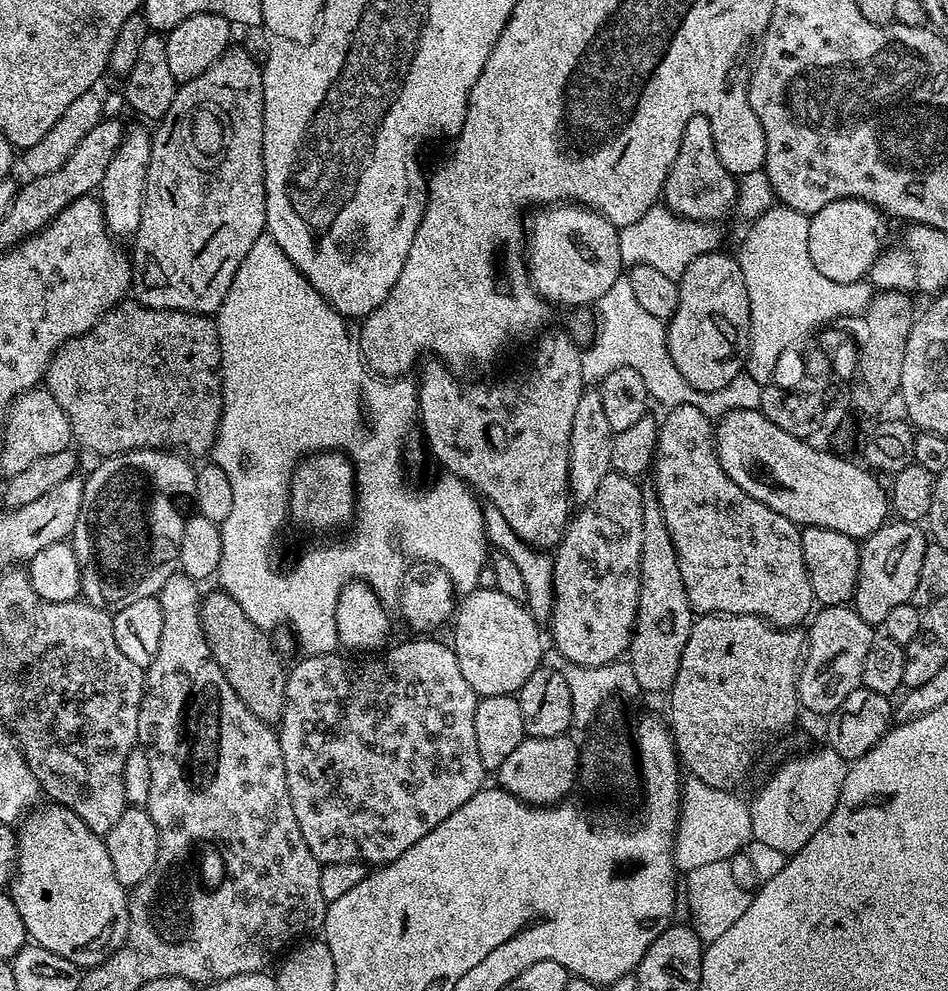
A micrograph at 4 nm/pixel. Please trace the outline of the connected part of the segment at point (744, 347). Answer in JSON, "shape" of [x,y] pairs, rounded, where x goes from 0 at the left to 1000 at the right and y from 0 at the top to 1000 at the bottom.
{"shape":[[[764,252],[741,256],[732,260],[715,282],[717,304],[715,313],[703,324],[705,332],[705,352],[715,377],[732,390],[732,394],[752,396],[762,394],[780,375],[785,374],[791,349],[791,301],[787,297],[787,281],[783,281],[780,261],[775,257],[767,258]]]}

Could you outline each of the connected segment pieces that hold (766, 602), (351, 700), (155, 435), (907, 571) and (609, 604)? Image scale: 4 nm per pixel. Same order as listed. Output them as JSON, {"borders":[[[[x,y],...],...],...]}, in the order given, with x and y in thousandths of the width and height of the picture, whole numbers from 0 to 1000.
{"borders":[[[[711,410],[699,417],[700,424],[695,425],[696,437],[692,447],[692,462],[690,465],[690,477],[692,476],[692,502],[698,513],[698,523],[703,523],[703,531],[707,535],[707,543],[711,543],[711,551],[715,559],[715,571],[719,575],[719,587],[724,591],[726,606],[730,608],[731,615],[738,620],[750,620],[753,618],[765,618],[766,620],[791,620],[802,622],[811,630],[821,634],[839,634],[847,631],[853,625],[859,614],[859,602],[852,576],[848,570],[848,560],[846,559],[846,547],[844,546],[845,534],[833,527],[833,523],[825,523],[812,511],[800,507],[800,503],[791,503],[783,490],[778,490],[762,474],[759,464],[755,461],[755,450],[753,447],[753,428],[748,420],[741,418],[736,410]]],[[[435,644],[427,650],[418,650],[414,655],[389,661],[387,664],[372,664],[370,661],[347,660],[345,662],[322,661],[312,671],[303,675],[302,712],[293,732],[297,753],[297,769],[302,769],[302,793],[306,793],[306,810],[310,813],[310,825],[314,825],[314,838],[327,854],[327,862],[339,873],[357,870],[373,870],[385,874],[404,874],[419,868],[441,846],[449,846],[462,829],[470,829],[479,817],[483,817],[500,801],[512,794],[513,780],[508,765],[504,765],[504,748],[500,746],[500,716],[504,700],[492,688],[487,672],[483,672],[480,654],[456,644]]],[[[128,305],[94,335],[71,343],[55,358],[44,387],[57,406],[65,410],[65,418],[74,426],[77,445],[102,456],[102,461],[126,460],[129,456],[151,452],[189,454],[203,462],[218,461],[228,445],[236,409],[233,365],[230,329],[223,318],[162,313],[142,305]]],[[[945,523],[932,528],[925,537],[918,539],[907,549],[901,613],[914,629],[921,632],[931,631],[935,620],[939,620],[943,612],[951,612],[961,606],[964,591],[968,591],[968,579],[973,576],[973,563],[981,548],[976,534],[970,532],[969,528]]],[[[643,475],[635,482],[622,507],[609,517],[602,522],[583,560],[583,604],[578,632],[581,632],[588,656],[599,667],[628,676],[651,667],[661,657],[671,631],[677,555],[676,489],[668,481]]]]}

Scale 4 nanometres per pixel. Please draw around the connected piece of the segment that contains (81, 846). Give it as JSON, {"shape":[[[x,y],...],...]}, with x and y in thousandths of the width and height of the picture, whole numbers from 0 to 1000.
{"shape":[[[56,809],[51,813],[31,819],[20,832],[17,879],[11,903],[15,914],[19,914],[19,922],[23,922],[33,952],[57,959],[57,963],[78,971],[81,977],[92,979],[123,961],[135,948],[136,901],[120,883],[120,873],[116,870],[116,858],[112,858],[110,853],[110,844],[95,838],[77,817]]]}

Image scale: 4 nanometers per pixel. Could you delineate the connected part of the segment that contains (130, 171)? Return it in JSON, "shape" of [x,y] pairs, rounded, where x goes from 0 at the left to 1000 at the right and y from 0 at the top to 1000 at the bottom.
{"shape":[[[136,128],[131,141],[124,147],[120,159],[116,159],[116,168],[112,168],[112,176],[108,176],[108,184],[103,191],[103,201],[110,213],[110,223],[119,239],[142,239],[150,224],[150,208],[154,192],[154,176],[158,172],[158,151],[160,150],[160,133],[152,129]]]}

